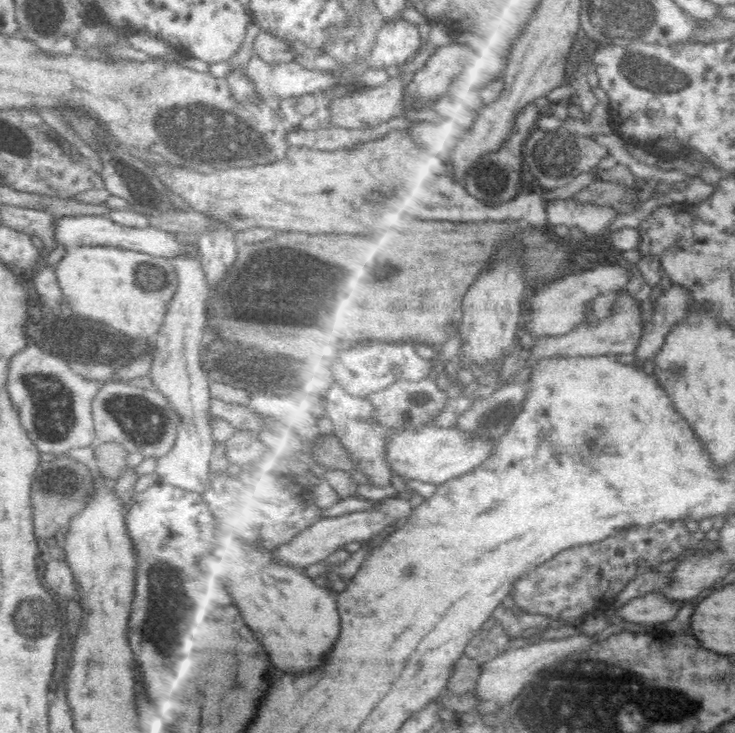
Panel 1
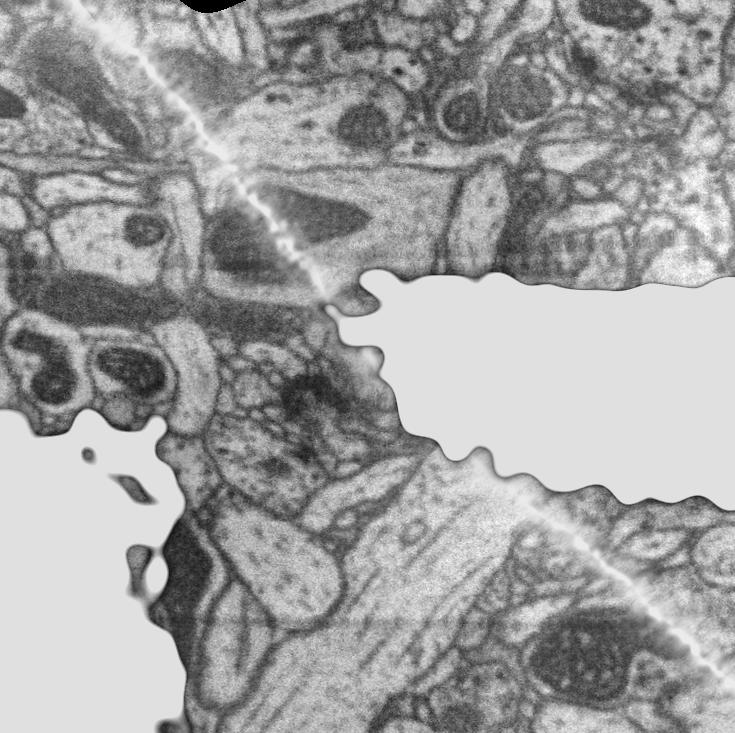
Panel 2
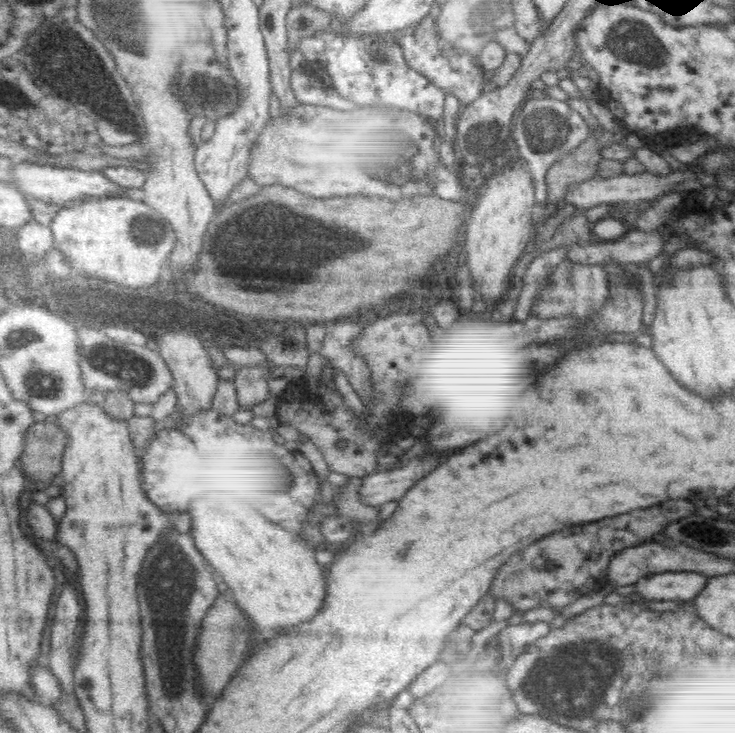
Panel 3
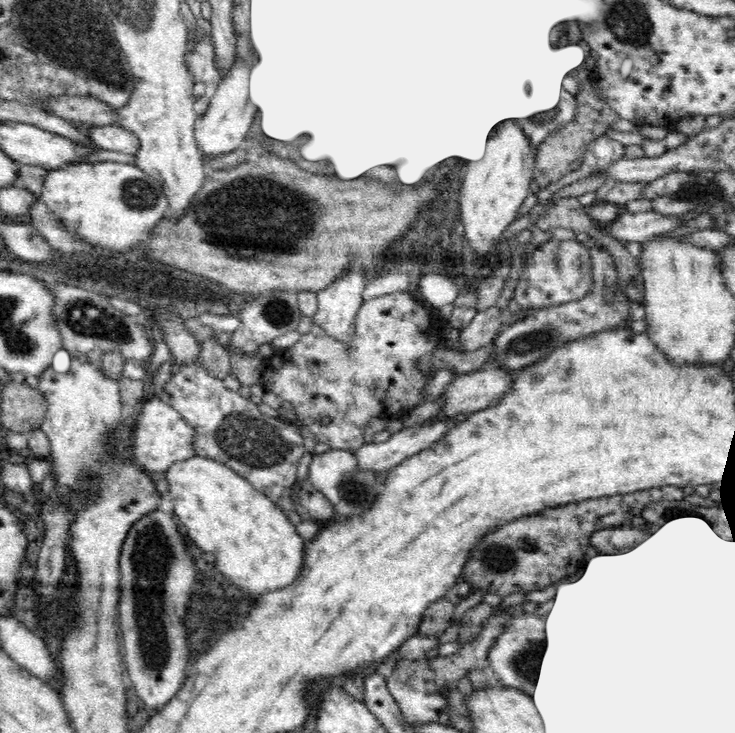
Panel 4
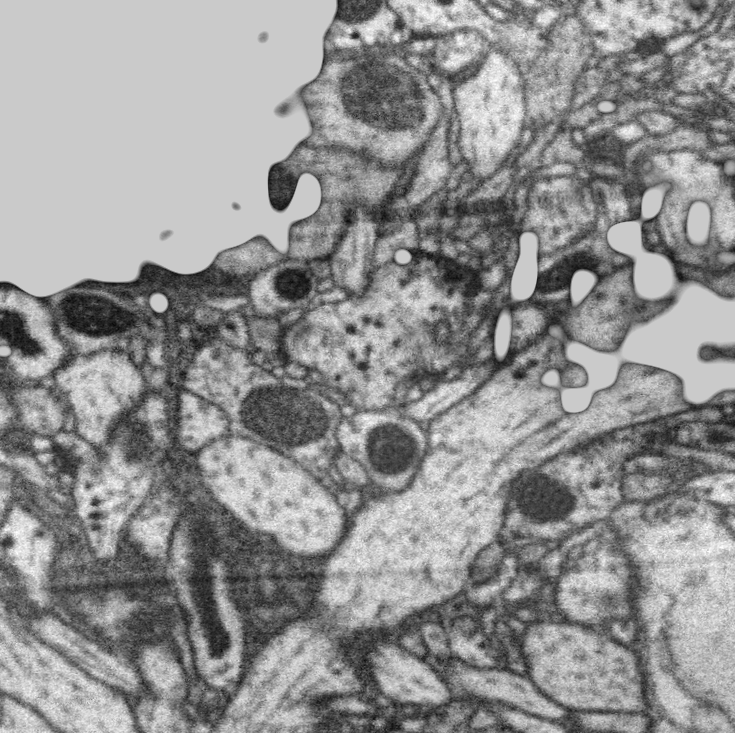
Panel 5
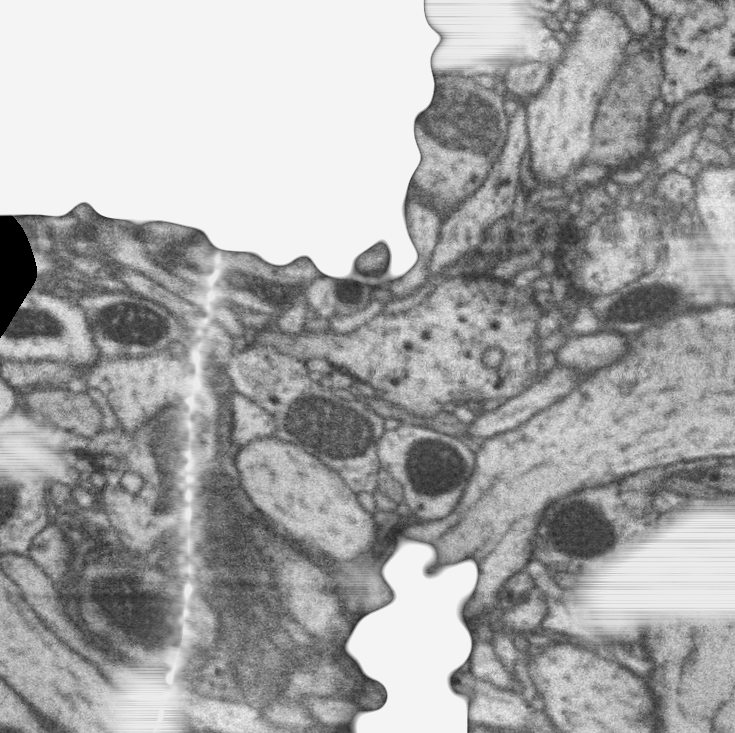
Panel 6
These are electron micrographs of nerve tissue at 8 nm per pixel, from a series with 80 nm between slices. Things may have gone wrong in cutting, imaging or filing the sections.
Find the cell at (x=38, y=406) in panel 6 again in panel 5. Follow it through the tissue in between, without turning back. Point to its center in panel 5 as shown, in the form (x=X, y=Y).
(x=39, y=411)

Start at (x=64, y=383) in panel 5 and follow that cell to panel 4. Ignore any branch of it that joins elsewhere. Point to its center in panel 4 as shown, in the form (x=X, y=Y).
(x=107, y=495)

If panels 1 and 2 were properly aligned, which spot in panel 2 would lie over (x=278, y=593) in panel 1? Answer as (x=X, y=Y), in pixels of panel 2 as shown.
(x=285, y=559)

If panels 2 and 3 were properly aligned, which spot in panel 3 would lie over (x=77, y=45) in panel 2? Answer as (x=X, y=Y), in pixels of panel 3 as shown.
(x=92, y=46)

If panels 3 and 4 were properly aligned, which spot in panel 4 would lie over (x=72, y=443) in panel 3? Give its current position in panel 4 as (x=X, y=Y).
(x=58, y=408)

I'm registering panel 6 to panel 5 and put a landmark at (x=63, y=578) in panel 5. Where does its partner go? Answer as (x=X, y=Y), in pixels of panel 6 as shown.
(x=94, y=587)

